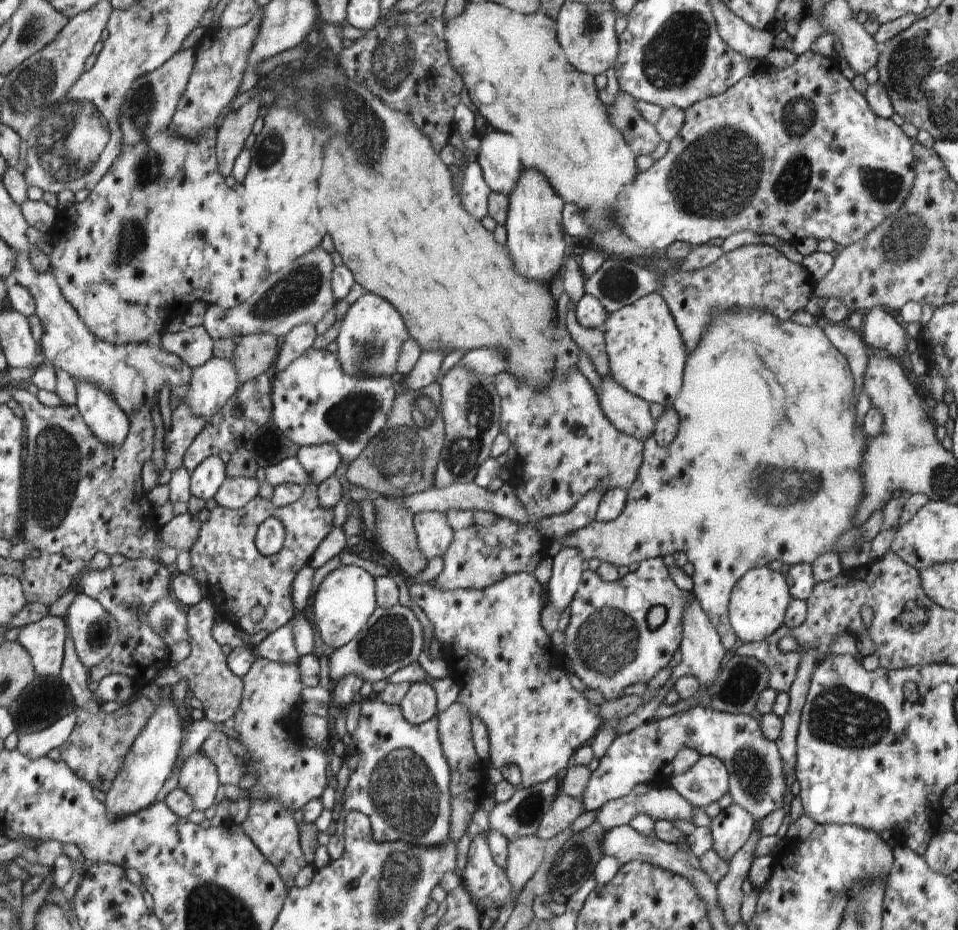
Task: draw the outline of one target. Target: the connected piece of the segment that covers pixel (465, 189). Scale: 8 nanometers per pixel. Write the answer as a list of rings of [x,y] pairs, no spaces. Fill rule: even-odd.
[[[470,161],[463,166],[462,188],[460,188],[460,200],[464,210],[482,221],[488,215],[488,198],[491,189],[484,181],[484,172],[478,162]]]

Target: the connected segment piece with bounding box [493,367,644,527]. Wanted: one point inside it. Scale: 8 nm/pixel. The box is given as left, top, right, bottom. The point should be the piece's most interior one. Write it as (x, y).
(568, 446)

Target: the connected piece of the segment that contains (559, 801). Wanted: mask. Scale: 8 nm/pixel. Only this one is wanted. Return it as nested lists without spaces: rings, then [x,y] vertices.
[[[565,793],[560,794],[542,818],[537,832],[538,838],[546,842],[552,836],[557,836],[562,830],[566,830],[577,820],[581,807],[580,800],[567,796]]]

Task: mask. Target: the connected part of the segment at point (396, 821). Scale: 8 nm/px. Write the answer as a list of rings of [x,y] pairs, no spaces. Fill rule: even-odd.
[[[376,696],[362,700],[360,706],[360,718],[356,732],[348,737],[349,755],[346,760],[350,768],[348,784],[342,792],[342,808],[340,818],[334,820],[336,830],[328,842],[328,854],[330,860],[338,860],[345,850],[344,818],[350,811],[359,811],[371,819],[374,836],[379,842],[408,842],[408,844],[420,844],[420,846],[442,846],[448,841],[450,833],[450,766],[446,762],[440,734],[438,734],[438,718],[432,716],[423,724],[416,725],[408,722],[403,715],[403,708],[398,705],[380,702]]]

